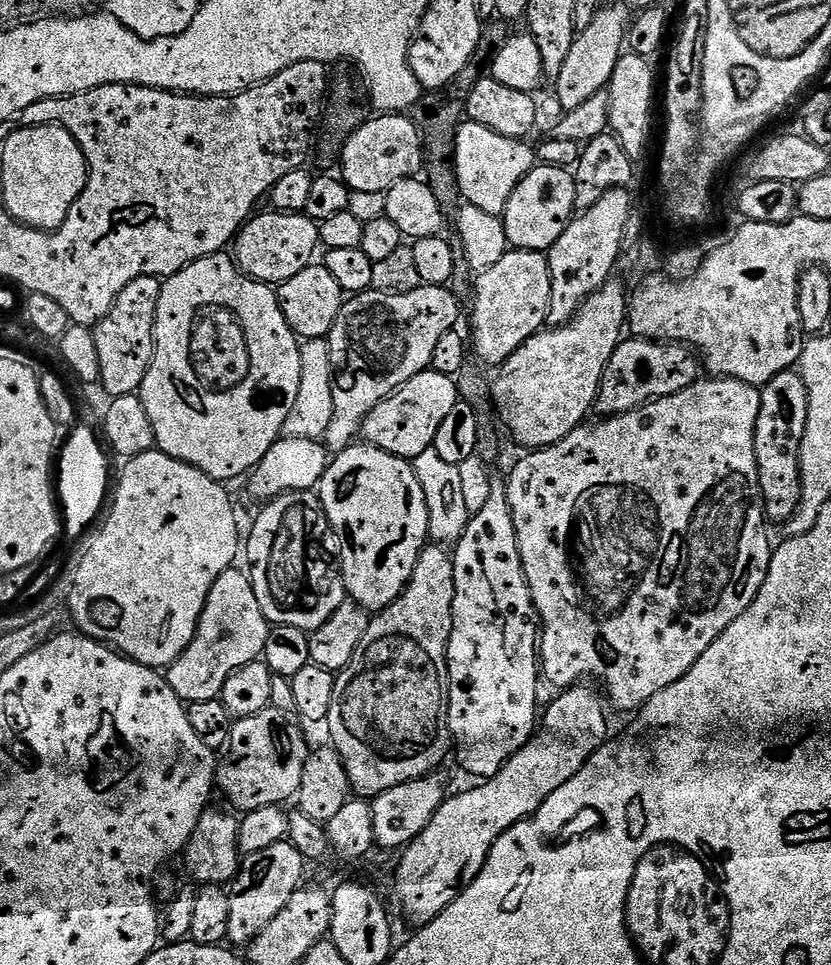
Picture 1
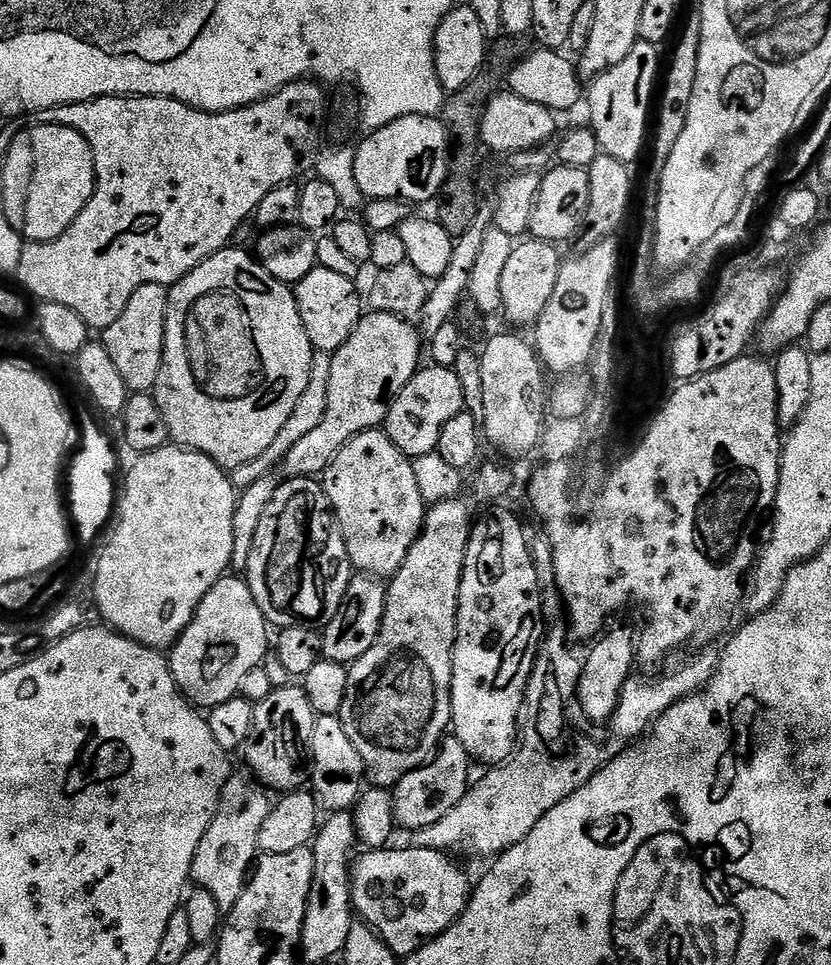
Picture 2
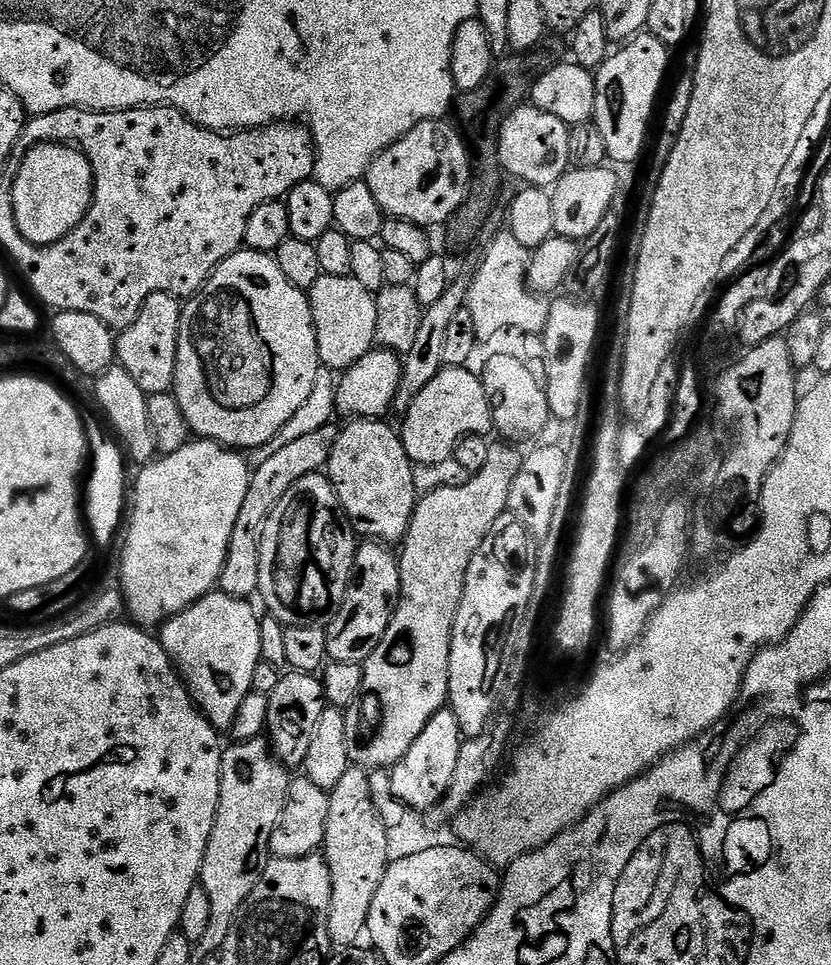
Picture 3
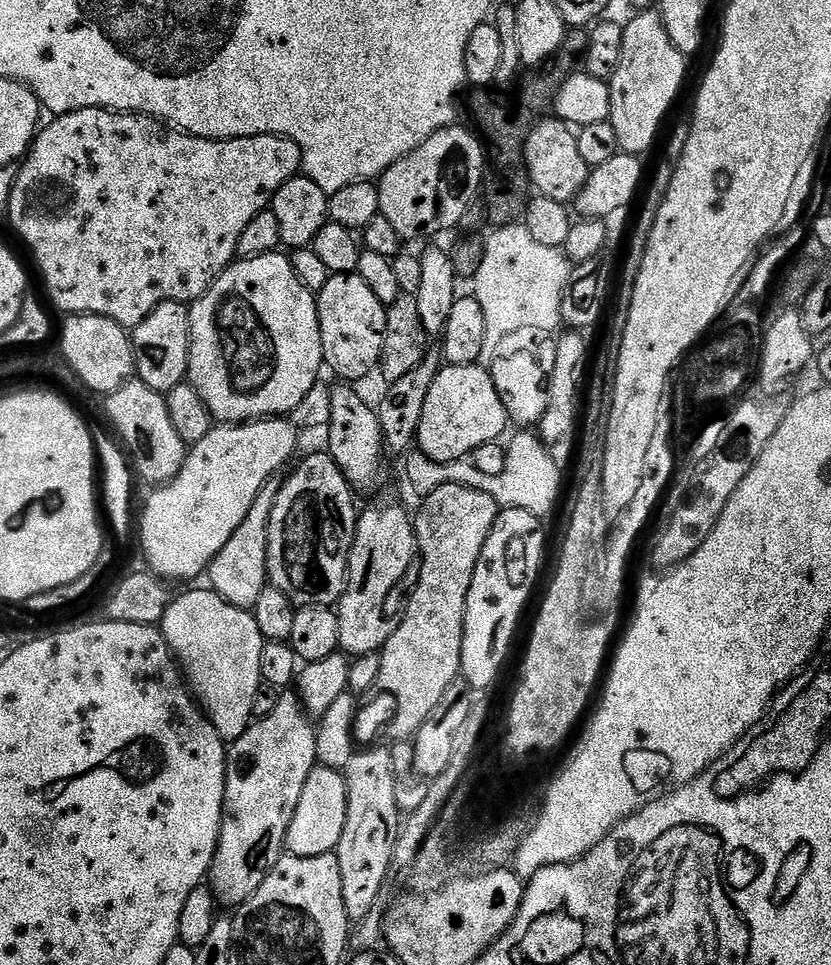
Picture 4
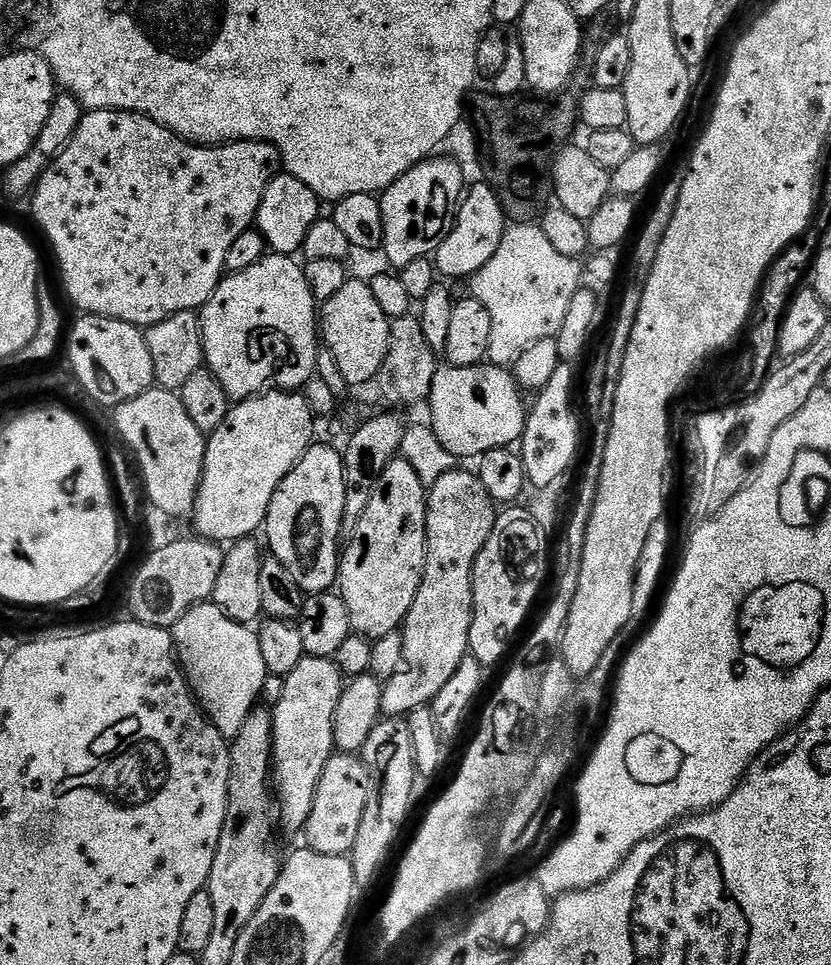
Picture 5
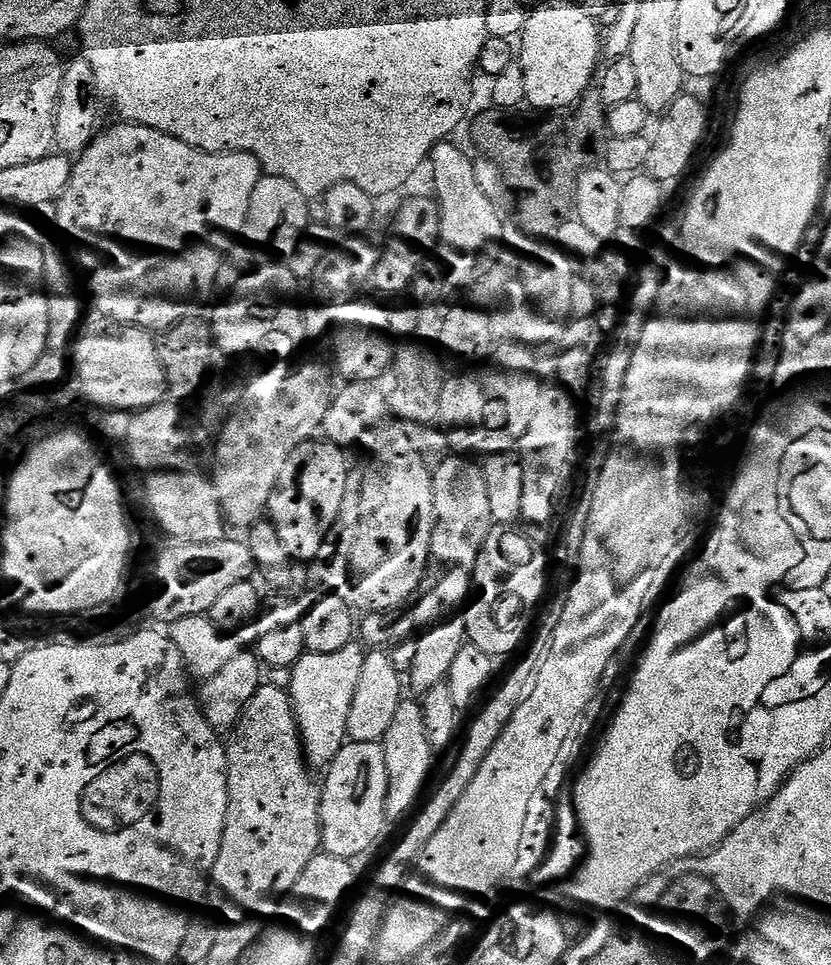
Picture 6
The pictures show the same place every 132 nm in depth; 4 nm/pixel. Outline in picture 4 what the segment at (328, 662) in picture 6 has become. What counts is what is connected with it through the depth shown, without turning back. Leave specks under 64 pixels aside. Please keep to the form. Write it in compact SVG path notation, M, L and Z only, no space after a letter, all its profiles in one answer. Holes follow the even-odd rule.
M284 690L276 697L274 710L270 714L259 717L242 734L242 738L231 741L226 751L226 790L222 806L222 822L216 853L212 859L210 887L221 905L245 904L262 886L266 874L276 865L284 852L286 830L290 826L290 818L294 818L294 810L298 810L298 798L302 794L302 786L306 786L306 777L315 768L316 729L313 721L305 713L299 695L292 690Z

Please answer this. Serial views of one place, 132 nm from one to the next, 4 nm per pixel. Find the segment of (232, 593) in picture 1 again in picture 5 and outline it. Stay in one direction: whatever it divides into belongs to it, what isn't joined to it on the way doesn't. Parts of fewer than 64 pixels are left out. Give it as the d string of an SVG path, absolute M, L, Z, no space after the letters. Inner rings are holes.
M211 602L196 604L170 631L172 642L176 646L176 659L204 715L225 740L235 740L242 730L242 722L246 722L252 709L257 707L261 699L262 682L266 682L268 677L266 662L262 662L259 635L249 625L234 622L229 616L222 614L220 607Z

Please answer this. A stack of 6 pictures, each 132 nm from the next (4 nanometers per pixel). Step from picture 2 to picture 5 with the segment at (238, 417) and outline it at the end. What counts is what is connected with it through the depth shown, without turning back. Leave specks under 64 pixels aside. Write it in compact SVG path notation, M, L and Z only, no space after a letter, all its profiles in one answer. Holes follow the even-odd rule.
M275 254L265 255L250 270L242 270L225 275L220 284L214 290L214 294L204 303L203 308L199 309L200 329L202 330L202 342L204 343L204 363L209 372L222 382L222 390L233 401L239 402L248 400L251 396L258 396L269 387L268 380L276 376L275 387L280 390L300 390L304 385L316 375L316 354L318 351L318 301L310 294L310 286L306 282L306 274L303 267L291 256L277 256Z

